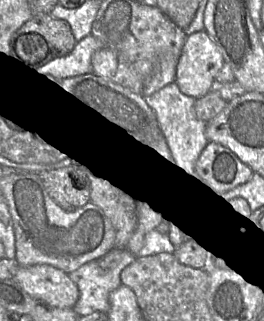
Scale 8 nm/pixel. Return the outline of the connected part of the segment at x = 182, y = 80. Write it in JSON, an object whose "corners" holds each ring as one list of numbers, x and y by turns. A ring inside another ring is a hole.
{"corners":[[205,30,187,36,180,55,175,83,193,98,206,95,216,87,216,75,225,64,223,55]]}

